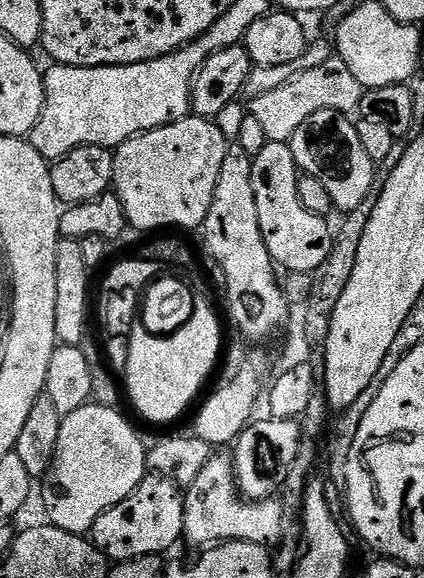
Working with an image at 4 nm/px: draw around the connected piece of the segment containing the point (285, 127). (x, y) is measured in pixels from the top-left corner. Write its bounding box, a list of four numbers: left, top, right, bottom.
[248,57,364,142]

